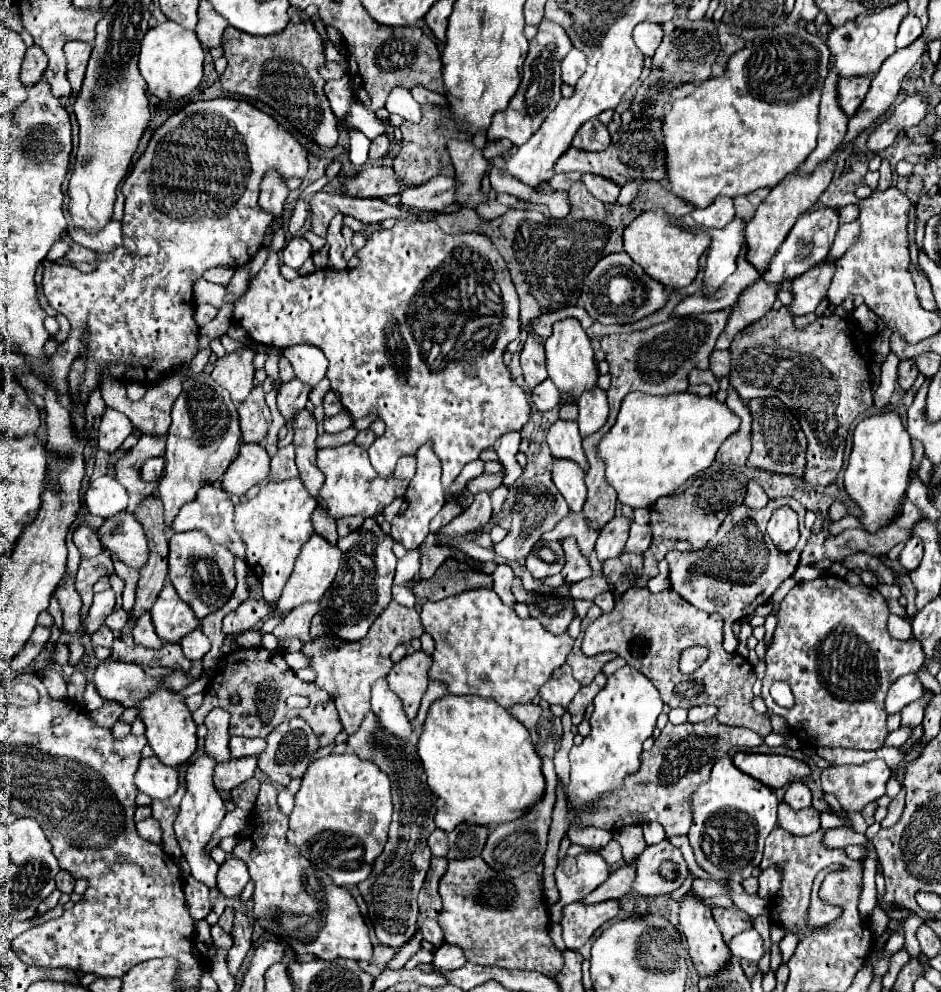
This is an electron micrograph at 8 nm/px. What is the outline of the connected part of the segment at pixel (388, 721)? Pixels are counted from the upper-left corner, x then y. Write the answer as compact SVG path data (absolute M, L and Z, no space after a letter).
M379 678L373 688L371 688L371 710L375 710L375 714L379 716L383 728L387 732L391 732L393 736L399 738L409 738L411 736L411 722L407 720L405 712L403 712L403 704L401 700L389 690L387 680Z

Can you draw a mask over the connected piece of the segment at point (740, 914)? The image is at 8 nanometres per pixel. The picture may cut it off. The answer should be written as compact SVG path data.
M731 906L731 908L713 908L713 918L717 922L717 926L723 932L725 942L729 942L733 936L753 928L751 926L751 916L745 914L743 910Z

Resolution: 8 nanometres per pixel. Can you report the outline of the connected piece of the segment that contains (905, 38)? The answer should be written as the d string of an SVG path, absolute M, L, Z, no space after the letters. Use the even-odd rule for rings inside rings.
M909 14L901 28L899 28L899 34L897 34L897 48L905 48L909 46L911 42L915 42L919 36L923 34L923 28L921 28L921 22L915 14Z

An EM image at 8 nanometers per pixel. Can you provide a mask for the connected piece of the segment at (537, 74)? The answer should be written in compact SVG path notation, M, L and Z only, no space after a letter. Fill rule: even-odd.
M543 18L539 24L539 32L533 40L529 40L529 54L525 60L525 68L523 68L523 78L519 84L517 94L511 98L511 104L507 110L497 112L493 116L493 124L491 124L491 132L487 134L489 140L495 138L507 138L513 144L521 146L525 144L543 124L543 120L547 118L547 114L555 108L555 104L561 100L561 60L569 54L569 50L573 48L567 32Z

